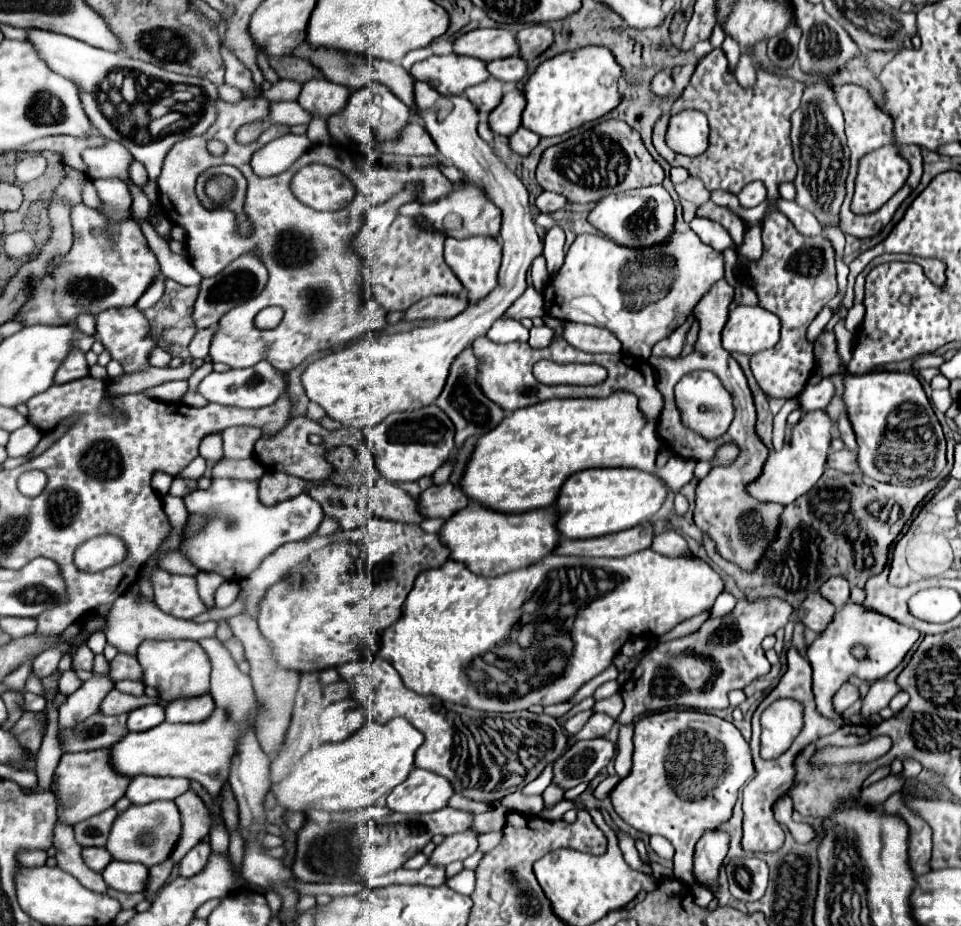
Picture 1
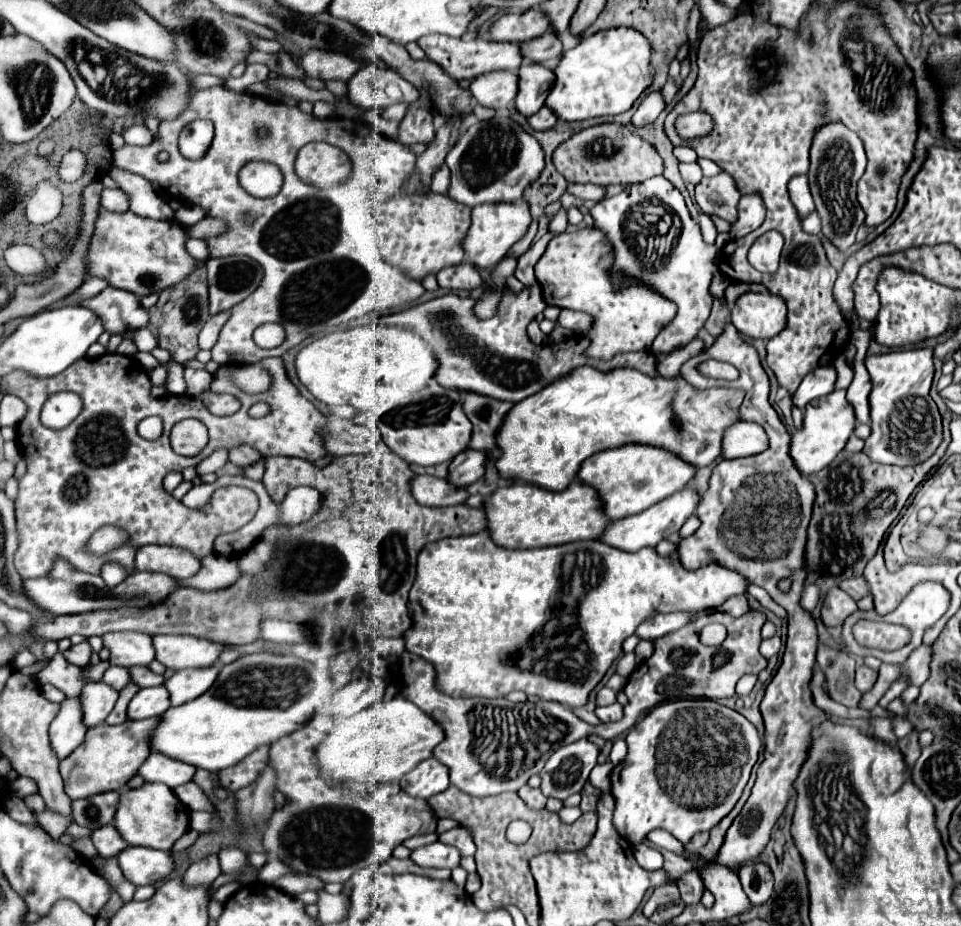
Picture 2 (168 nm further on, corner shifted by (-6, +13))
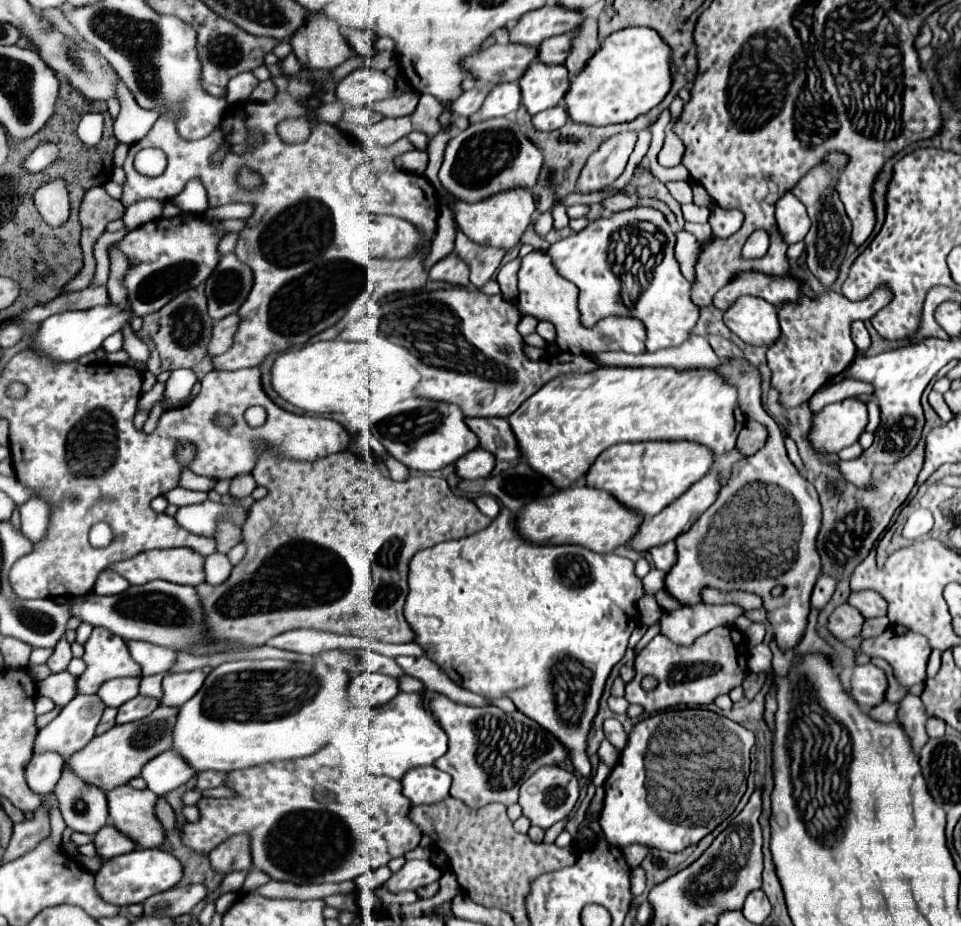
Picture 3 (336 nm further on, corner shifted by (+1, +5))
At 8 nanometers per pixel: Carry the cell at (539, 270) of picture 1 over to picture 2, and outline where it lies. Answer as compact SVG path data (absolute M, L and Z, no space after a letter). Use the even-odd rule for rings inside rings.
M563 207L557 215L555 215L555 219L551 221L551 225L549 225L549 231L555 231L555 233L563 233L567 229L567 209Z

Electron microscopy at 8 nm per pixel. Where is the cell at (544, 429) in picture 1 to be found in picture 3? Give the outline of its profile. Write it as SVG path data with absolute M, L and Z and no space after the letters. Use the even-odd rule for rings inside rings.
M602 367L592 373L558 375L522 403L522 407L508 417L508 423L518 441L520 459L546 477L556 489L566 489L586 475L604 449L616 443L690 441L708 447L714 455L732 451L736 447L736 437L744 427L744 419L734 419L734 405L738 407L736 389L726 385L712 369L678 373L670 367Z

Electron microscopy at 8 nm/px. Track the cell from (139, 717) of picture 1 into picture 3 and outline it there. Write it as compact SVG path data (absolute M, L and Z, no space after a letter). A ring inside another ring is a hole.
M138 695L130 701L126 701L124 705L118 707L118 717L116 721L118 723L132 723L132 721L140 721L144 717L148 717L156 707L160 705L158 699L154 697L144 697L144 695Z

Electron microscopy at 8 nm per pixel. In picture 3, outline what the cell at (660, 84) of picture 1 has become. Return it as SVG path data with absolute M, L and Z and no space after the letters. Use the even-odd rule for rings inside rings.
M634 131L618 133L606 139L586 161L576 183L576 193L592 193L610 185L624 171L628 157L636 145L638 135Z

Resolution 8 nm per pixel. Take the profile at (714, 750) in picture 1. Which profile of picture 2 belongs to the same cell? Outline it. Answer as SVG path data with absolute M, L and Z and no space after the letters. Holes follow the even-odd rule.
M681 699L657 705L635 723L625 741L629 747L627 757L611 775L611 795L615 797L613 825L633 845L641 843L653 829L665 829L685 845L695 833L715 827L739 801L761 749L753 723L737 711L707 699Z

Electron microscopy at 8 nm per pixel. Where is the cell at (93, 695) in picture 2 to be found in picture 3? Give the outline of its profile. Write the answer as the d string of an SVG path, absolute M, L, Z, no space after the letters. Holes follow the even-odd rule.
M76 695L64 709L62 713L52 719L44 729L40 729L38 739L34 743L34 751L56 751L64 759L68 759L74 751L82 749L94 735L96 735L96 725L104 713L106 705L98 695Z

